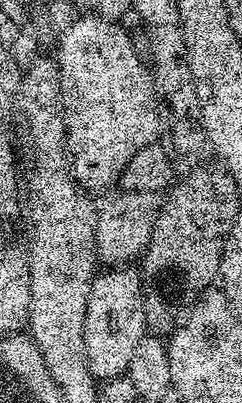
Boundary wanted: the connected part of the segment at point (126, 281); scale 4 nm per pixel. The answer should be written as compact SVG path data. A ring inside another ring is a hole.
M110 268L94 279L88 308L84 316L84 352L88 356L88 369L95 379L109 380L125 375L132 364L136 344L147 337L145 320L145 293L143 275L134 268Z

